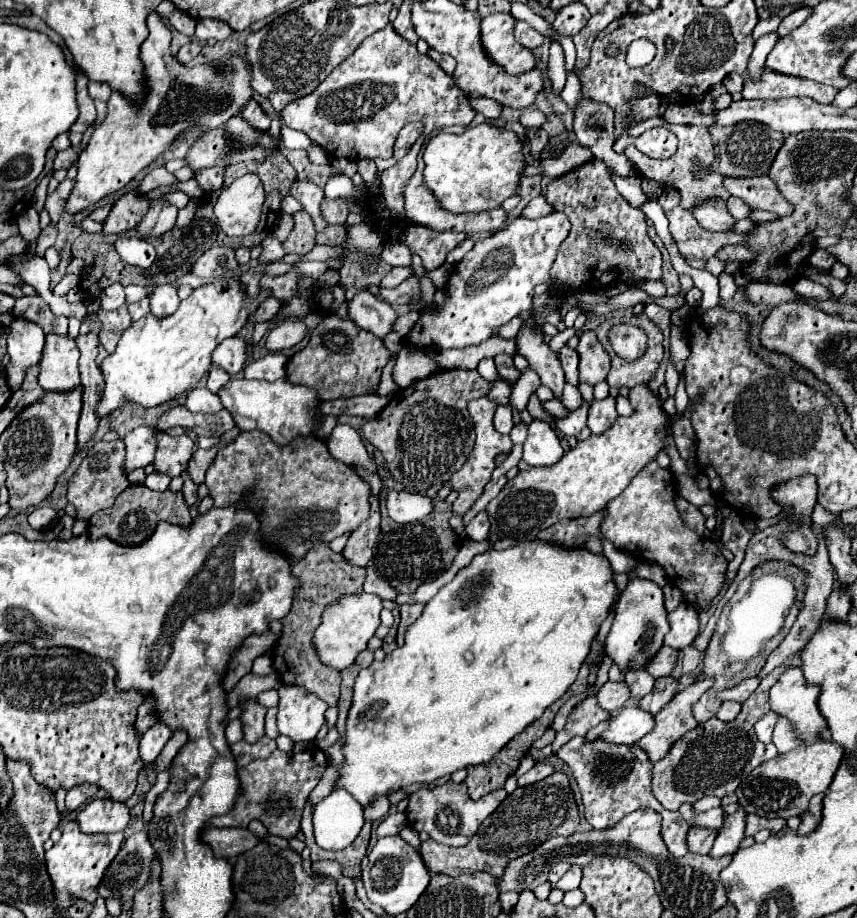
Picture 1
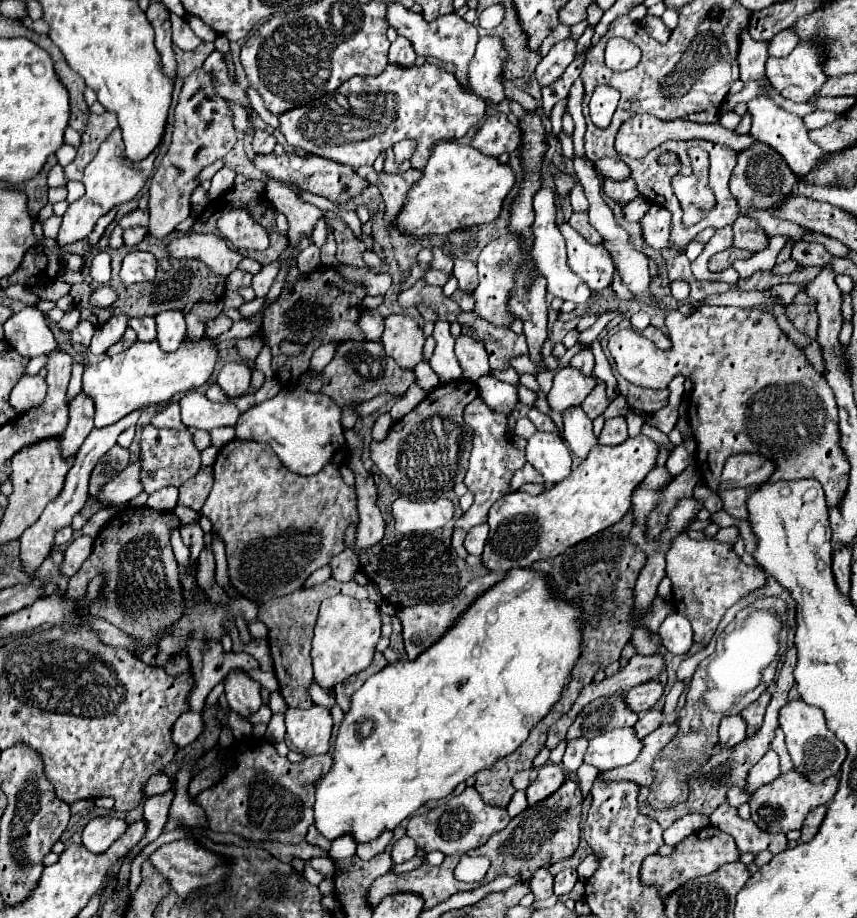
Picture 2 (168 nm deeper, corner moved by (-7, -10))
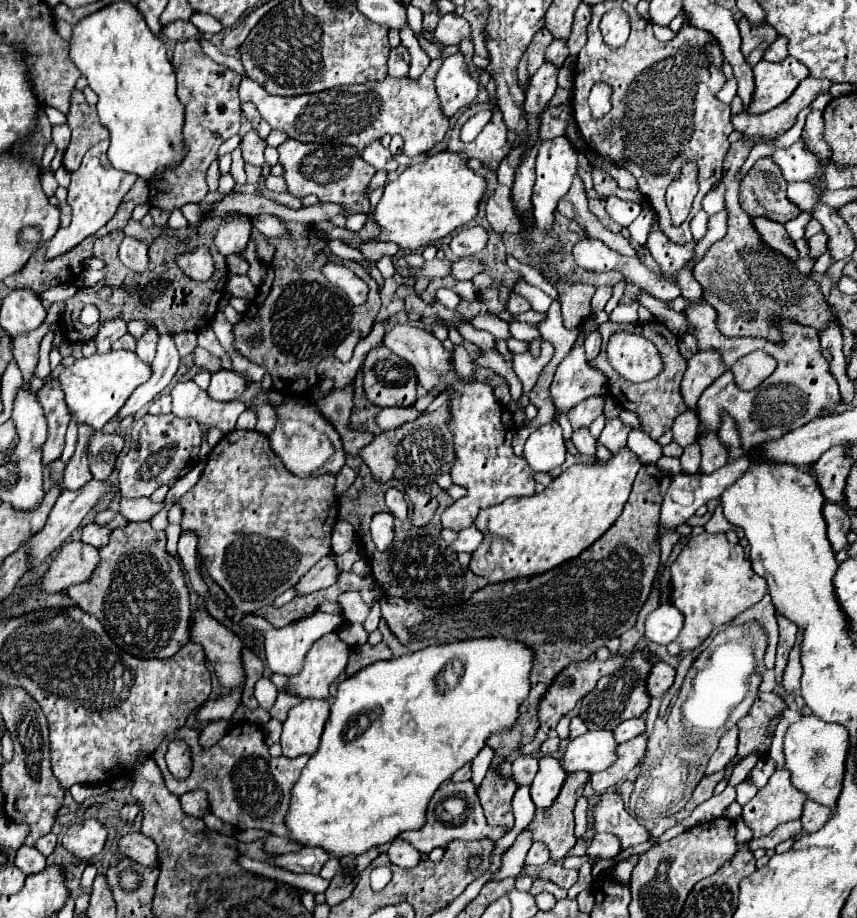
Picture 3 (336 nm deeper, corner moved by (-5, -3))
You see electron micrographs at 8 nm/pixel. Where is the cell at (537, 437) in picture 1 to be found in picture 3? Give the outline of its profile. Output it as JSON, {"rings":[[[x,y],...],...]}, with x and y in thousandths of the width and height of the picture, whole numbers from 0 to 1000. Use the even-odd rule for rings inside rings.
{"rings":[[[643,459],[622,469],[613,483],[613,500],[622,513],[643,513],[655,509],[662,489],[655,474],[655,463]]]}

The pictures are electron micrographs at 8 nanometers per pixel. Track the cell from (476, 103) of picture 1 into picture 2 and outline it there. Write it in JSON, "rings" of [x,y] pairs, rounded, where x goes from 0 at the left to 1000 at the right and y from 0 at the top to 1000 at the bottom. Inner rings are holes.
{"rings":[[[575,124],[561,133],[554,146],[554,157],[557,157],[554,161],[568,170],[585,170],[587,166],[599,166],[608,157],[608,142],[599,137],[589,124]]]}

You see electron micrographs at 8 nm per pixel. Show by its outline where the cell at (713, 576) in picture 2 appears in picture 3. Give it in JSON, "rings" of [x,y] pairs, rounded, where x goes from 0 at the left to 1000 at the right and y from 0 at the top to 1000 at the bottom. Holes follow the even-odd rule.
{"rings":[[[818,581],[813,585],[809,585],[802,596],[792,602],[790,611],[783,615],[783,657],[799,670],[799,679],[797,685],[792,690],[792,694],[778,703],[778,709],[783,714],[795,714],[802,709],[809,709],[811,705],[816,705],[832,685],[853,679],[862,668],[867,668],[869,663],[879,661],[881,657],[886,657],[890,653],[890,648],[895,646],[895,637],[893,631],[888,631],[886,626],[879,624],[876,620],[876,611],[869,607],[867,596],[865,594],[855,594],[848,589],[846,581]]]}

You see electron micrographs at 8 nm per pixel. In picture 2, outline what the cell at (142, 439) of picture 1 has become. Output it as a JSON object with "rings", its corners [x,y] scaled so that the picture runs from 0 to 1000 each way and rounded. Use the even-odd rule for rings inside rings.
{"rings":[[[165,499],[153,503],[137,521],[132,521],[116,536],[116,549],[146,549],[153,547],[167,534],[165,525]]]}

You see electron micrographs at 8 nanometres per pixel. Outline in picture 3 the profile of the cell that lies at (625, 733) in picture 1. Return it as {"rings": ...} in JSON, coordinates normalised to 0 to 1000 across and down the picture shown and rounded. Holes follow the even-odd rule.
{"rings":[[[685,796],[662,809],[652,831],[662,844],[673,840],[697,842],[715,831],[718,814],[720,809],[713,796]]]}

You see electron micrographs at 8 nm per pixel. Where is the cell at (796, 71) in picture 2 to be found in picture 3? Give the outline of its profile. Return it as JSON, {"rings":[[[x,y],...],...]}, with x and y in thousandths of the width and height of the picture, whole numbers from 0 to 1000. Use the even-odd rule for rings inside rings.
{"rings":[[[918,62],[911,69],[883,69],[879,73],[879,110],[867,121],[874,125],[886,125],[907,117],[923,106],[932,88],[939,84],[944,84],[944,75],[939,75],[939,71],[930,69],[925,62]]]}

